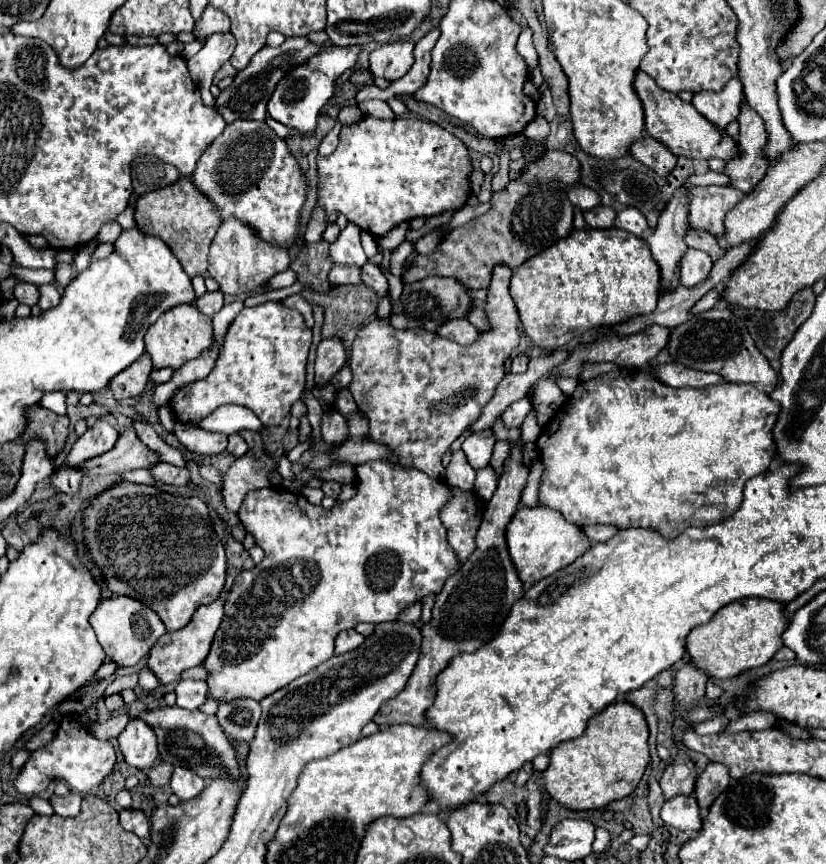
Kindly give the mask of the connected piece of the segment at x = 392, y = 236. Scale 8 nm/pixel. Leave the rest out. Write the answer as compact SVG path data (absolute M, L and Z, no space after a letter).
M399 224L399 226L395 226L387 236L379 238L379 248L381 248L381 252L385 252L385 250L395 250L395 248L403 242L405 232L407 232L407 224Z

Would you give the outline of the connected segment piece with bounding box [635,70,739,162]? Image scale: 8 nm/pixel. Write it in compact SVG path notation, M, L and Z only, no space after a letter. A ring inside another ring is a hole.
M641 70L637 72L635 78L635 90L639 92L639 98L645 108L645 132L655 140L659 140L663 146L667 146L675 156L703 158L703 160L721 158L725 162L739 156L739 142L735 138L731 138L723 128L715 128L715 124L711 124L705 116L701 116L693 108L693 104L683 102L677 94L659 88L655 80L651 80L651 76L647 76ZM723 134L725 134L725 144L721 144Z

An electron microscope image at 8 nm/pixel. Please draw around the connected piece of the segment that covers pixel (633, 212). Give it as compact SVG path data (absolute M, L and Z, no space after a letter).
M625 208L625 210L621 210L617 214L617 218L615 218L615 226L625 230L625 232L631 232L635 236L643 236L643 232L649 228L647 218L637 208Z

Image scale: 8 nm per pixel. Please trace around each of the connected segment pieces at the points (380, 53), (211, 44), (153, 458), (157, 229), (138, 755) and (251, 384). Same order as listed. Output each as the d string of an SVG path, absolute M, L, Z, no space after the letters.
M391 42L373 50L369 56L373 78L385 78L389 82L403 78L413 64L411 42Z
M229 32L227 34L213 34L205 40L203 48L193 58L189 58L191 78L199 86L203 100L209 106L215 104L215 98L209 92L209 86L211 86L217 70L231 58L233 50L235 50L235 38Z
M127 428L109 452L83 462L81 468L91 476L93 474L123 474L123 472L131 472L139 468L149 470L149 468L155 468L155 464L159 462L161 462L159 454L147 448L137 438L135 430Z
M179 178L167 188L139 196L135 206L135 220L143 234L149 232L151 236L159 236L167 246L173 248L173 254L179 258L183 270L191 278L197 274L207 274L207 252L217 228L221 226L221 218L219 212L215 212L215 206L191 184L189 178Z
M133 718L119 734L119 748L125 762L135 768L151 768L157 760L155 732L141 718Z
M277 302L243 308L227 332L225 346L211 374L205 380L197 380L181 388L169 400L169 408L173 410L177 420L197 424L197 420L201 420L203 416L207 416L221 404L239 404L239 406L251 408L263 424L277 426L283 420L283 416L289 414L291 404L301 398L301 392L305 388L305 368L307 368L309 348L311 348L311 328L305 326L299 310L285 308Z

